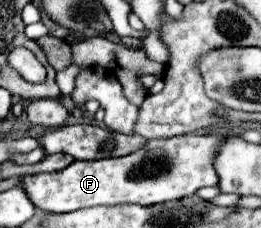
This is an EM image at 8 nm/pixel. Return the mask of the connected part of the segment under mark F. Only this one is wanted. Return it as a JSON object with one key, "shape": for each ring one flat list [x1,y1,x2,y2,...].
{"shape":[[176,136,166,140,148,140,148,144,122,158,106,160,76,160,68,168,52,174,24,176,20,188,28,194,38,210,46,212,74,212,92,206,140,204,154,206,162,202,180,200,194,194,202,186,216,186,218,176,212,168,216,144,224,136]]}

